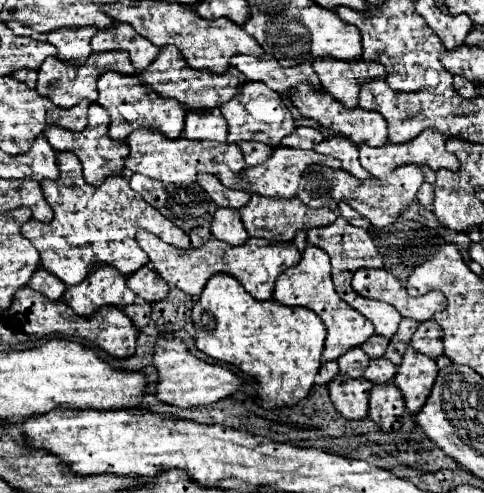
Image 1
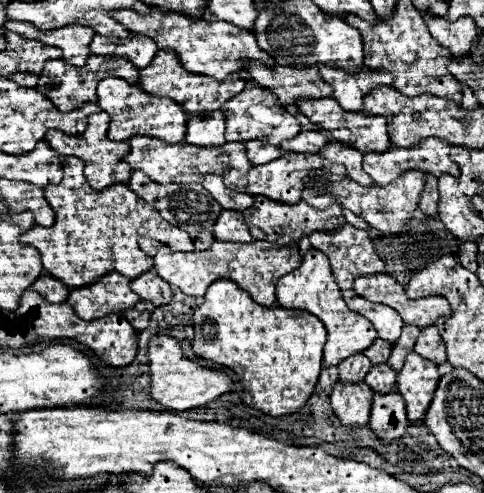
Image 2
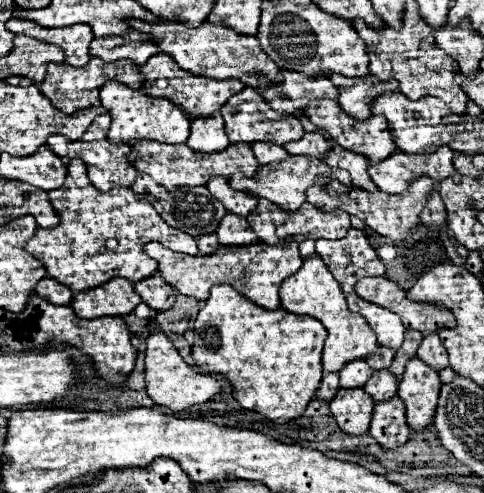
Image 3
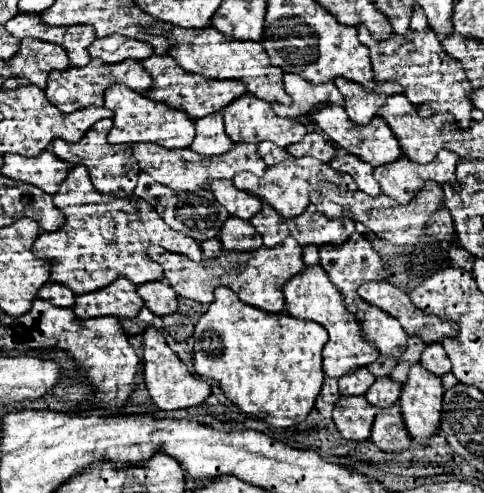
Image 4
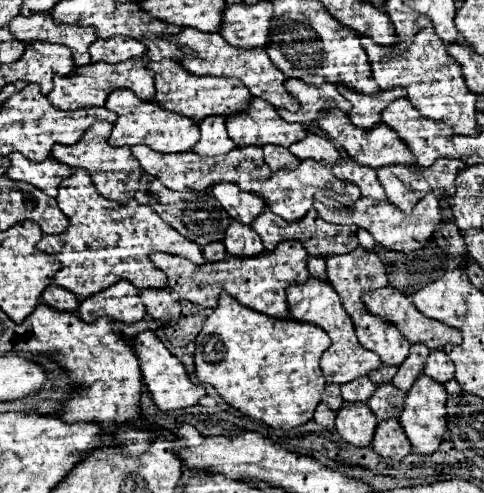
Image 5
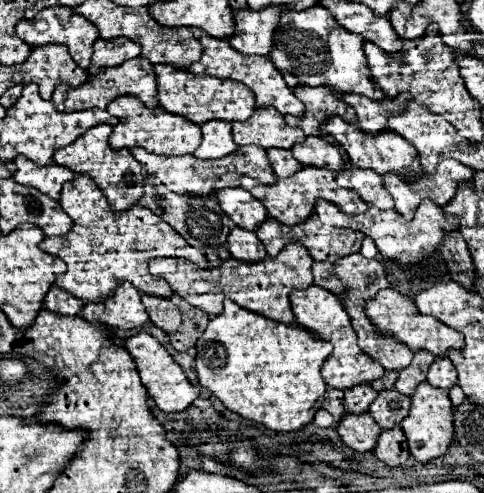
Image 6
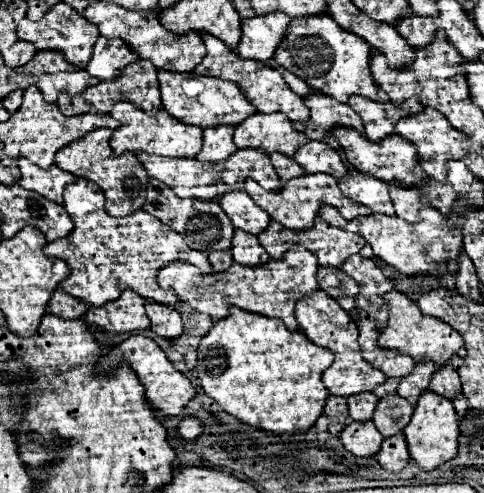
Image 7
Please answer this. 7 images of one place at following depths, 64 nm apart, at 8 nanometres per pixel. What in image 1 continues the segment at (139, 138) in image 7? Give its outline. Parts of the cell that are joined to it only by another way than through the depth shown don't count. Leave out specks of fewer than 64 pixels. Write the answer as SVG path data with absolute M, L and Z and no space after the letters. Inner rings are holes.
M104 72L98 80L98 104L108 110L110 114L110 138L114 140L124 140L130 132L136 128L156 128L160 130L166 138L178 138L182 128L184 128L184 116L186 110L176 104L176 100L168 100L162 96L156 96L152 88L144 86L136 74L120 74L120 72Z

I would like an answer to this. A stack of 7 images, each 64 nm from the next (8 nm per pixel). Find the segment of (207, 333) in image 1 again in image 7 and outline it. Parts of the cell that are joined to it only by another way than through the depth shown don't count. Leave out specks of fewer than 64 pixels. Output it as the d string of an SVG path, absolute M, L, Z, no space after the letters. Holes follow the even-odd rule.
M236 306L228 308L230 314L218 320L206 336L202 336L198 346L196 372L204 392L214 398L220 408L246 424L274 432L274 434L296 434L306 432L316 418L322 414L328 390L322 384L322 372L332 364L334 354L330 348L320 348L312 344L302 330L288 330L278 318L266 318L260 314L250 314Z

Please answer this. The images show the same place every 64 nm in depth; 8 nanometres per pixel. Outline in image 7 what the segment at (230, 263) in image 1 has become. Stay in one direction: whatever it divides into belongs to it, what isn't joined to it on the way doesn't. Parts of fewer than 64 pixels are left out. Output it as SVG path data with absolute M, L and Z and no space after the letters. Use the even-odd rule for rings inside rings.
M294 246L280 260L270 260L268 264L258 264L256 268L234 262L226 272L212 274L198 274L198 268L188 262L172 262L160 268L158 284L162 288L172 288L182 302L212 318L222 318L228 304L234 304L248 312L264 314L268 318L280 318L288 330L296 330L298 322L294 316L294 304L298 298L318 290L316 268L316 256L304 246Z

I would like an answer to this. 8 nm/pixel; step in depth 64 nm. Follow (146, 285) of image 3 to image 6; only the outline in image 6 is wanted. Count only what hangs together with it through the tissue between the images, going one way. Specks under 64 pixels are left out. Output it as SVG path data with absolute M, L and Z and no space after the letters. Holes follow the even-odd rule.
M142 296L142 304L146 306L146 312L158 328L164 332L176 332L180 326L180 310L170 298L158 298L158 296Z

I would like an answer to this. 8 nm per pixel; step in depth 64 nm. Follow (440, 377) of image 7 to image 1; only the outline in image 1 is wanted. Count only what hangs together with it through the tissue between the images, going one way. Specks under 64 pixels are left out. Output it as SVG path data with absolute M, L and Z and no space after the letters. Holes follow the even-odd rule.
M434 320L420 322L418 330L412 334L410 346L430 358L436 358L442 354L442 332L440 326Z

